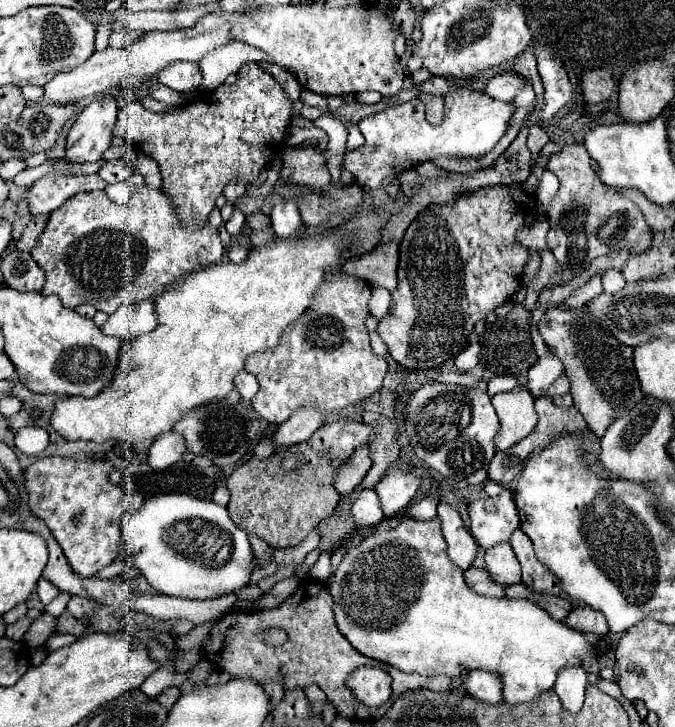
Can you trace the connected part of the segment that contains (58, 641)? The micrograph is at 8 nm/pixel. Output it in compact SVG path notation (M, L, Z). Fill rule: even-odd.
M53 634L47 640L45 647L49 652L51 652L72 644L76 639L77 638L71 634Z

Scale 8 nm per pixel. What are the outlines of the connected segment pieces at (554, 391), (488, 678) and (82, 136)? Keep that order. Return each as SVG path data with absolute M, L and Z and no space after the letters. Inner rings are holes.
M562 375L562 377L558 377L552 385L550 385L550 389L548 389L548 397L556 397L556 395L566 395L570 391L570 383L568 383L568 377L566 375Z
M470 671L464 679L462 679L462 689L484 703L496 705L502 701L502 685L500 685L500 677L496 677L494 673L488 671Z
M106 95L102 99L94 99L74 121L74 125L68 131L66 137L66 155L64 159L70 163L90 163L102 159L102 153L110 147L112 141L112 129L116 125L118 115L118 97Z

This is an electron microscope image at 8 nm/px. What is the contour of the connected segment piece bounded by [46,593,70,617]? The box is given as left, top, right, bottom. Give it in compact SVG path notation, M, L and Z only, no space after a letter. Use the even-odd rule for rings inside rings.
M60 593L50 605L46 605L46 613L50 613L52 617L58 617L64 609L66 609L66 603L68 603L70 595L68 593Z

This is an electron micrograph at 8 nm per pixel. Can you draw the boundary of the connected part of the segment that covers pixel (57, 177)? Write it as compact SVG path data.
M48 173L28 187L28 211L32 217L48 217L52 211L76 193L102 191L106 183L98 173L92 175L70 175L70 173Z

